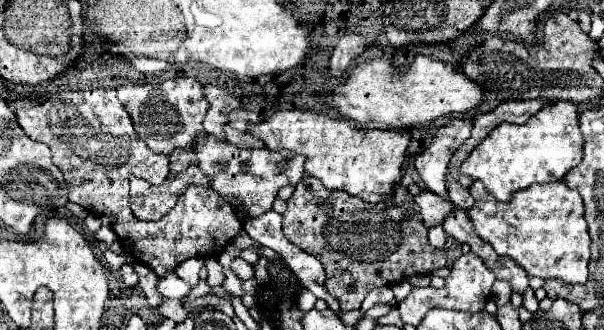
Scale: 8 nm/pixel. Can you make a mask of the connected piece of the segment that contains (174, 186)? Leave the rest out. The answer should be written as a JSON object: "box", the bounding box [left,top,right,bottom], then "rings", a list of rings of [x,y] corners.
{"box":[129,167,209,221],"rings":[[[187,167],[177,177],[171,177],[169,181],[161,185],[149,185],[147,181],[139,177],[129,177],[131,181],[131,211],[137,219],[143,221],[159,221],[175,203],[177,197],[183,193],[183,187],[187,183],[205,185],[209,187],[207,177],[197,167]]]}

